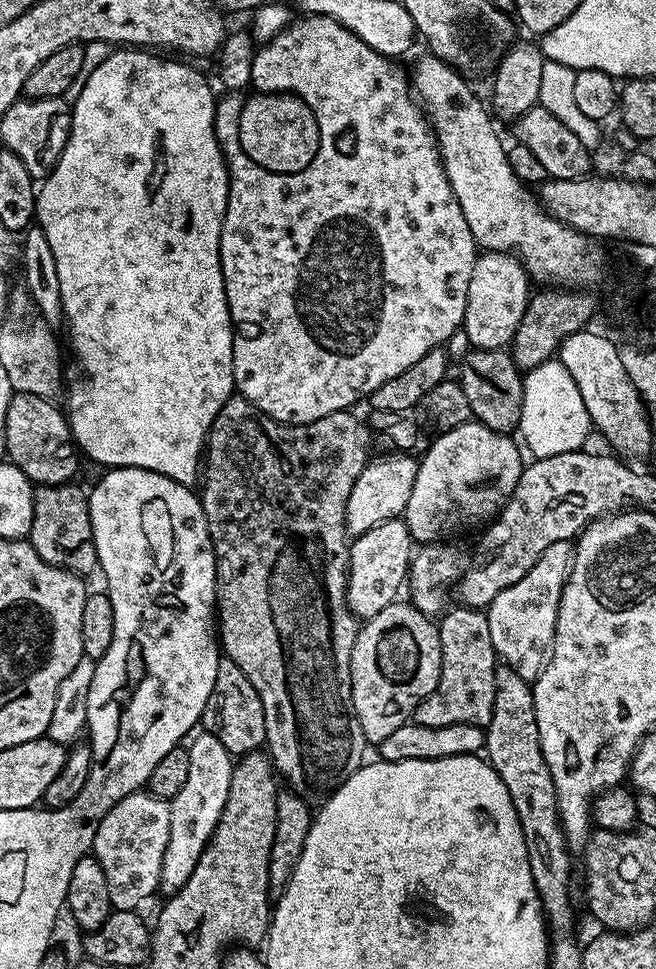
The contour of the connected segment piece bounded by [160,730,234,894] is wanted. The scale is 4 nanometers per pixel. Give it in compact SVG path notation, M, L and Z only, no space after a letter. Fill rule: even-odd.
M200 730L191 740L192 744L187 745L190 774L187 775L182 790L178 790L176 797L170 801L170 842L166 846L160 871L160 888L168 894L177 892L186 878L194 874L194 866L198 866L198 858L202 850L207 848L212 831L226 806L234 767L232 753L226 750L226 746L222 746L222 742L218 742L218 738L214 738L214 734Z

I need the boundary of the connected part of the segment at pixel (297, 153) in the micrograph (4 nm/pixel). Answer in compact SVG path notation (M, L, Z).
M256 92L244 100L240 145L258 166L271 172L301 172L314 162L320 149L320 127L310 106L290 92Z

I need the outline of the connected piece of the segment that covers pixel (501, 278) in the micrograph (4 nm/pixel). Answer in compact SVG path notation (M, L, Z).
M484 252L477 259L474 274L468 276L468 293L466 294L466 314L462 318L462 331L468 336L469 345L473 349L503 349L511 345L514 334L522 322L522 314L526 314L526 306L530 295L530 277L524 265L512 252Z

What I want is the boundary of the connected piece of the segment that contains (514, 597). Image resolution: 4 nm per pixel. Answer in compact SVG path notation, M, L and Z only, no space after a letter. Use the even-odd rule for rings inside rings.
M567 540L554 542L554 546L549 546L546 554L542 554L542 558L534 562L526 578L502 590L502 594L498 594L498 598L494 598L494 602L486 609L493 650L497 657L524 681L535 682L548 662L558 622L562 590L572 568L573 551L573 545Z

